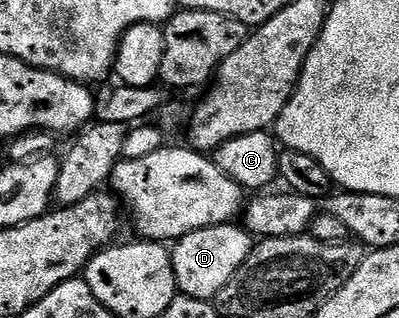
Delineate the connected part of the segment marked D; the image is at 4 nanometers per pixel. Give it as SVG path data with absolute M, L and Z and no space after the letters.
M237 223L196 229L187 235L183 235L175 242L171 249L173 270L175 271L178 290L184 296L194 297L200 301L212 302L216 298L217 293L223 291L223 287L227 287L227 283L231 283L235 271L239 271L239 267L243 267L243 263L248 259L249 252L252 251L254 244L254 238L249 230Z

